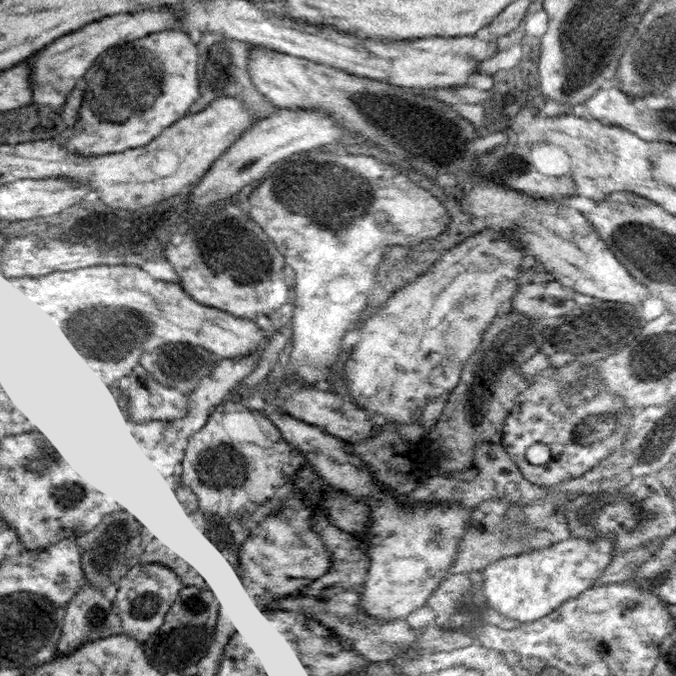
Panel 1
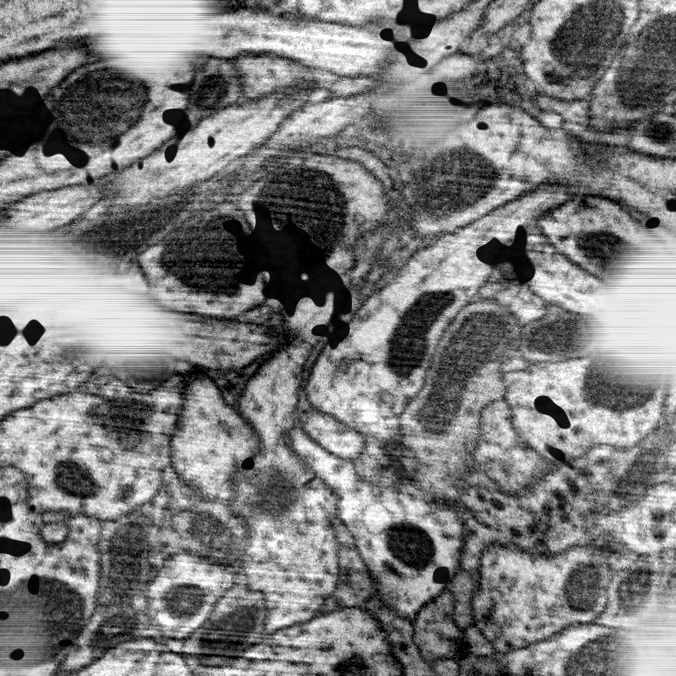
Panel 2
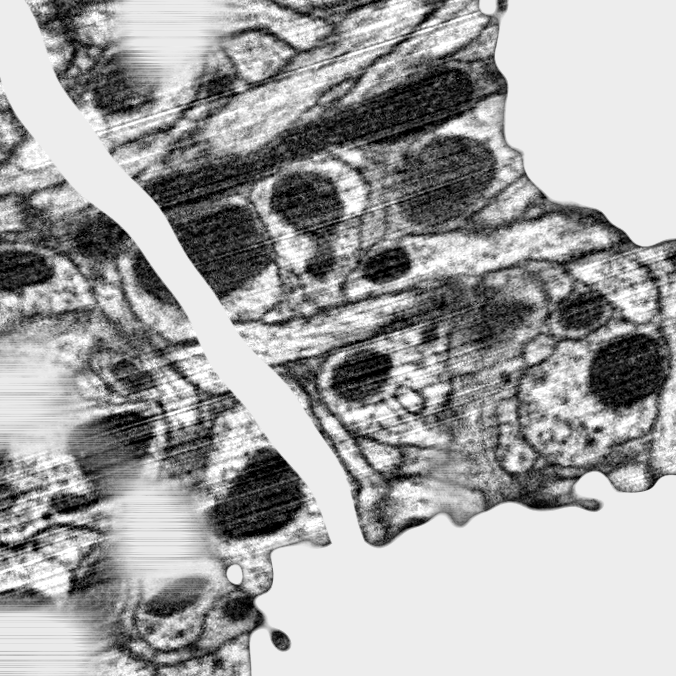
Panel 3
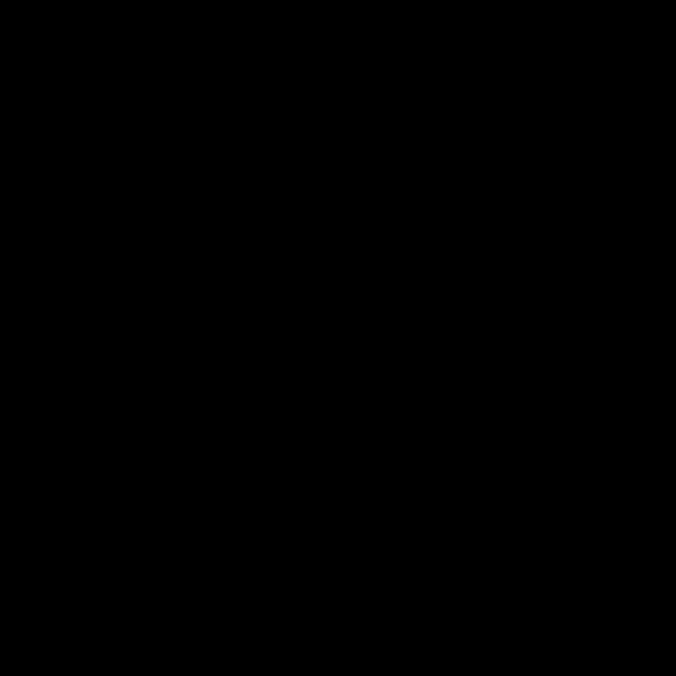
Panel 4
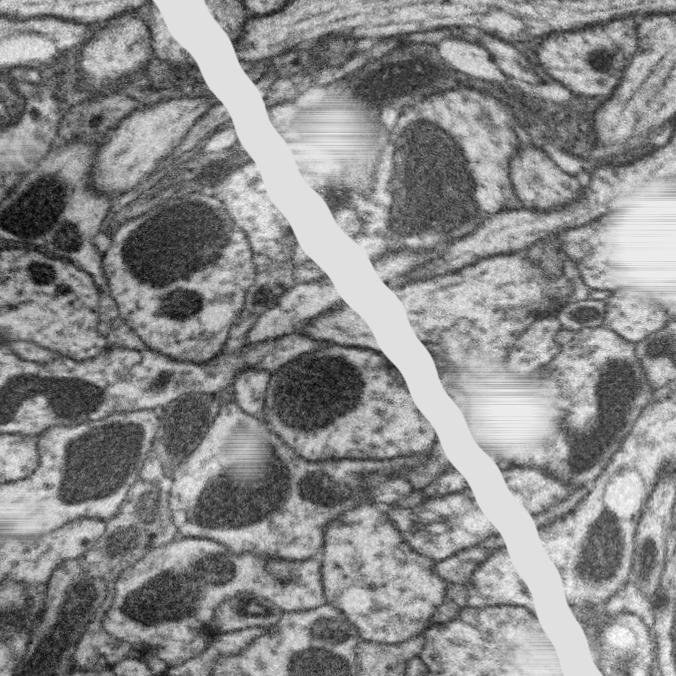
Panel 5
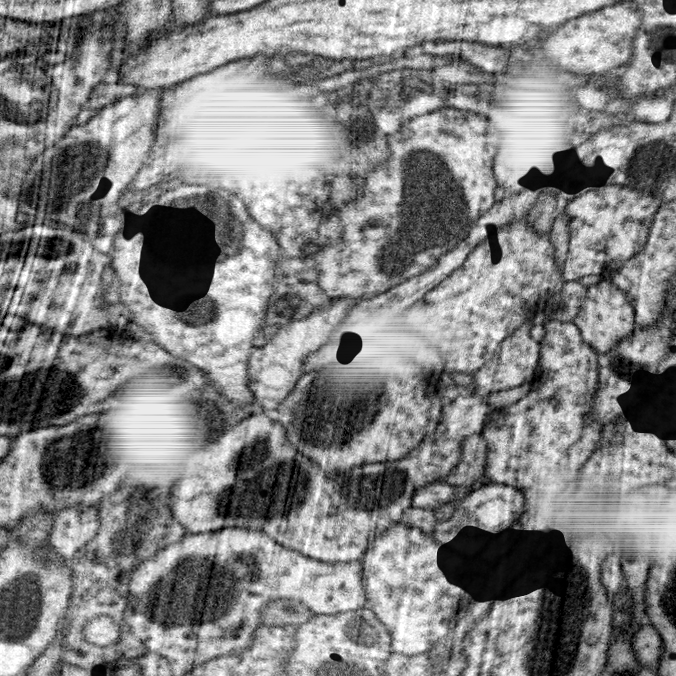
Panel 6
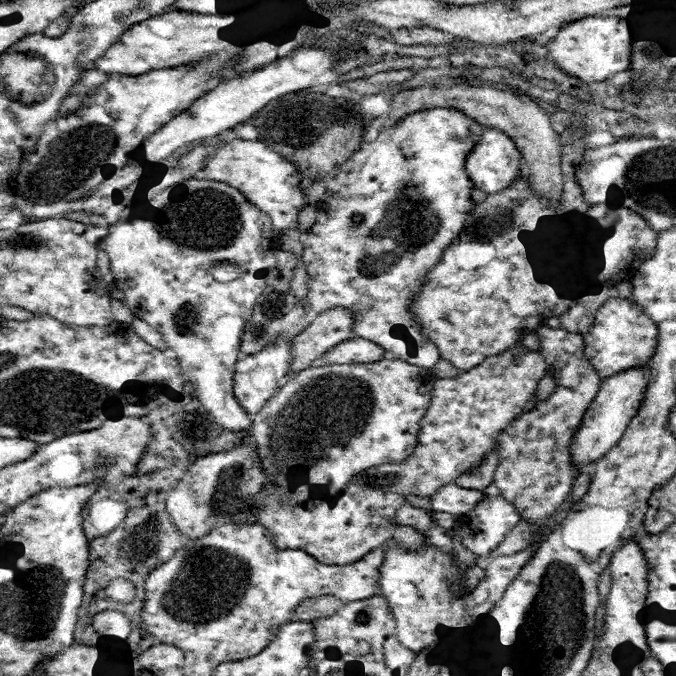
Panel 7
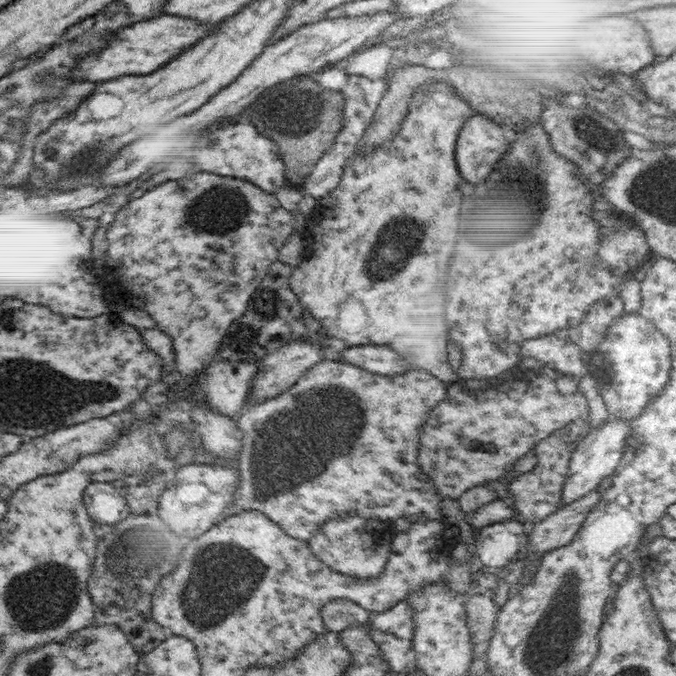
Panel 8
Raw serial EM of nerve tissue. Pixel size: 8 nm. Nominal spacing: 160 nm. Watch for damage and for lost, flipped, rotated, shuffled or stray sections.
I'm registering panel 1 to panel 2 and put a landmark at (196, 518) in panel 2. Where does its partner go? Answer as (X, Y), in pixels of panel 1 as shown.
(197, 507)

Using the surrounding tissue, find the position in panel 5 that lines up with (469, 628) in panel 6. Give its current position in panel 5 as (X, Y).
(436, 633)

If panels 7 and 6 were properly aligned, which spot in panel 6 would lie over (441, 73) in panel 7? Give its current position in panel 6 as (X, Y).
(444, 72)

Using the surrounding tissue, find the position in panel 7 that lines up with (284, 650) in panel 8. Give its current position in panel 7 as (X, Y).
(272, 649)

